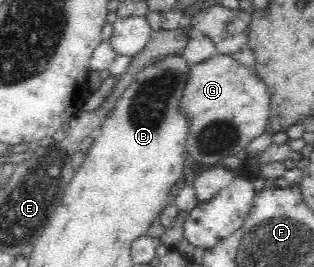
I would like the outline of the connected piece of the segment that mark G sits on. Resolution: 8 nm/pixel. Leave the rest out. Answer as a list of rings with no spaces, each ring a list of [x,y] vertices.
[[[215,54],[209,59],[202,61],[198,64],[190,64],[189,75],[187,75],[187,83],[185,83],[185,89],[183,89],[183,97],[179,101],[179,110],[186,114],[188,117],[188,123],[190,129],[187,130],[187,141],[185,141],[185,146],[187,146],[187,153],[193,157],[193,159],[199,161],[199,163],[205,163],[205,165],[222,165],[222,159],[229,155],[243,156],[245,147],[255,139],[259,137],[262,133],[266,133],[266,129],[269,124],[270,117],[270,97],[267,91],[267,86],[265,82],[257,77],[257,72],[252,67],[243,66],[239,64],[231,55],[227,54]]]

